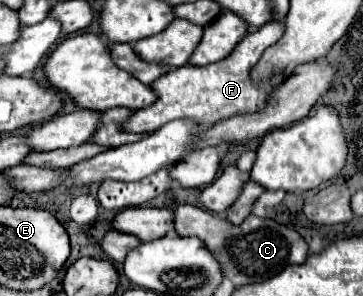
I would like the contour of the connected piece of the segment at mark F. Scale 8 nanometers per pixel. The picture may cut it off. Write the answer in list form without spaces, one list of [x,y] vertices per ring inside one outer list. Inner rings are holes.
[[[274,21],[266,23],[260,29],[248,33],[226,59],[208,63],[204,67],[182,65],[176,69],[170,69],[170,73],[158,77],[150,85],[154,87],[152,91],[158,93],[158,99],[150,107],[132,113],[120,125],[120,129],[126,133],[152,133],[164,123],[174,119],[190,119],[198,127],[210,127],[234,115],[254,113],[262,109],[266,105],[266,95],[270,93],[272,83],[270,81],[264,81],[260,85],[252,83],[250,69],[260,61],[266,47],[274,45],[282,37],[282,31],[284,31],[284,23],[274,23]]]

